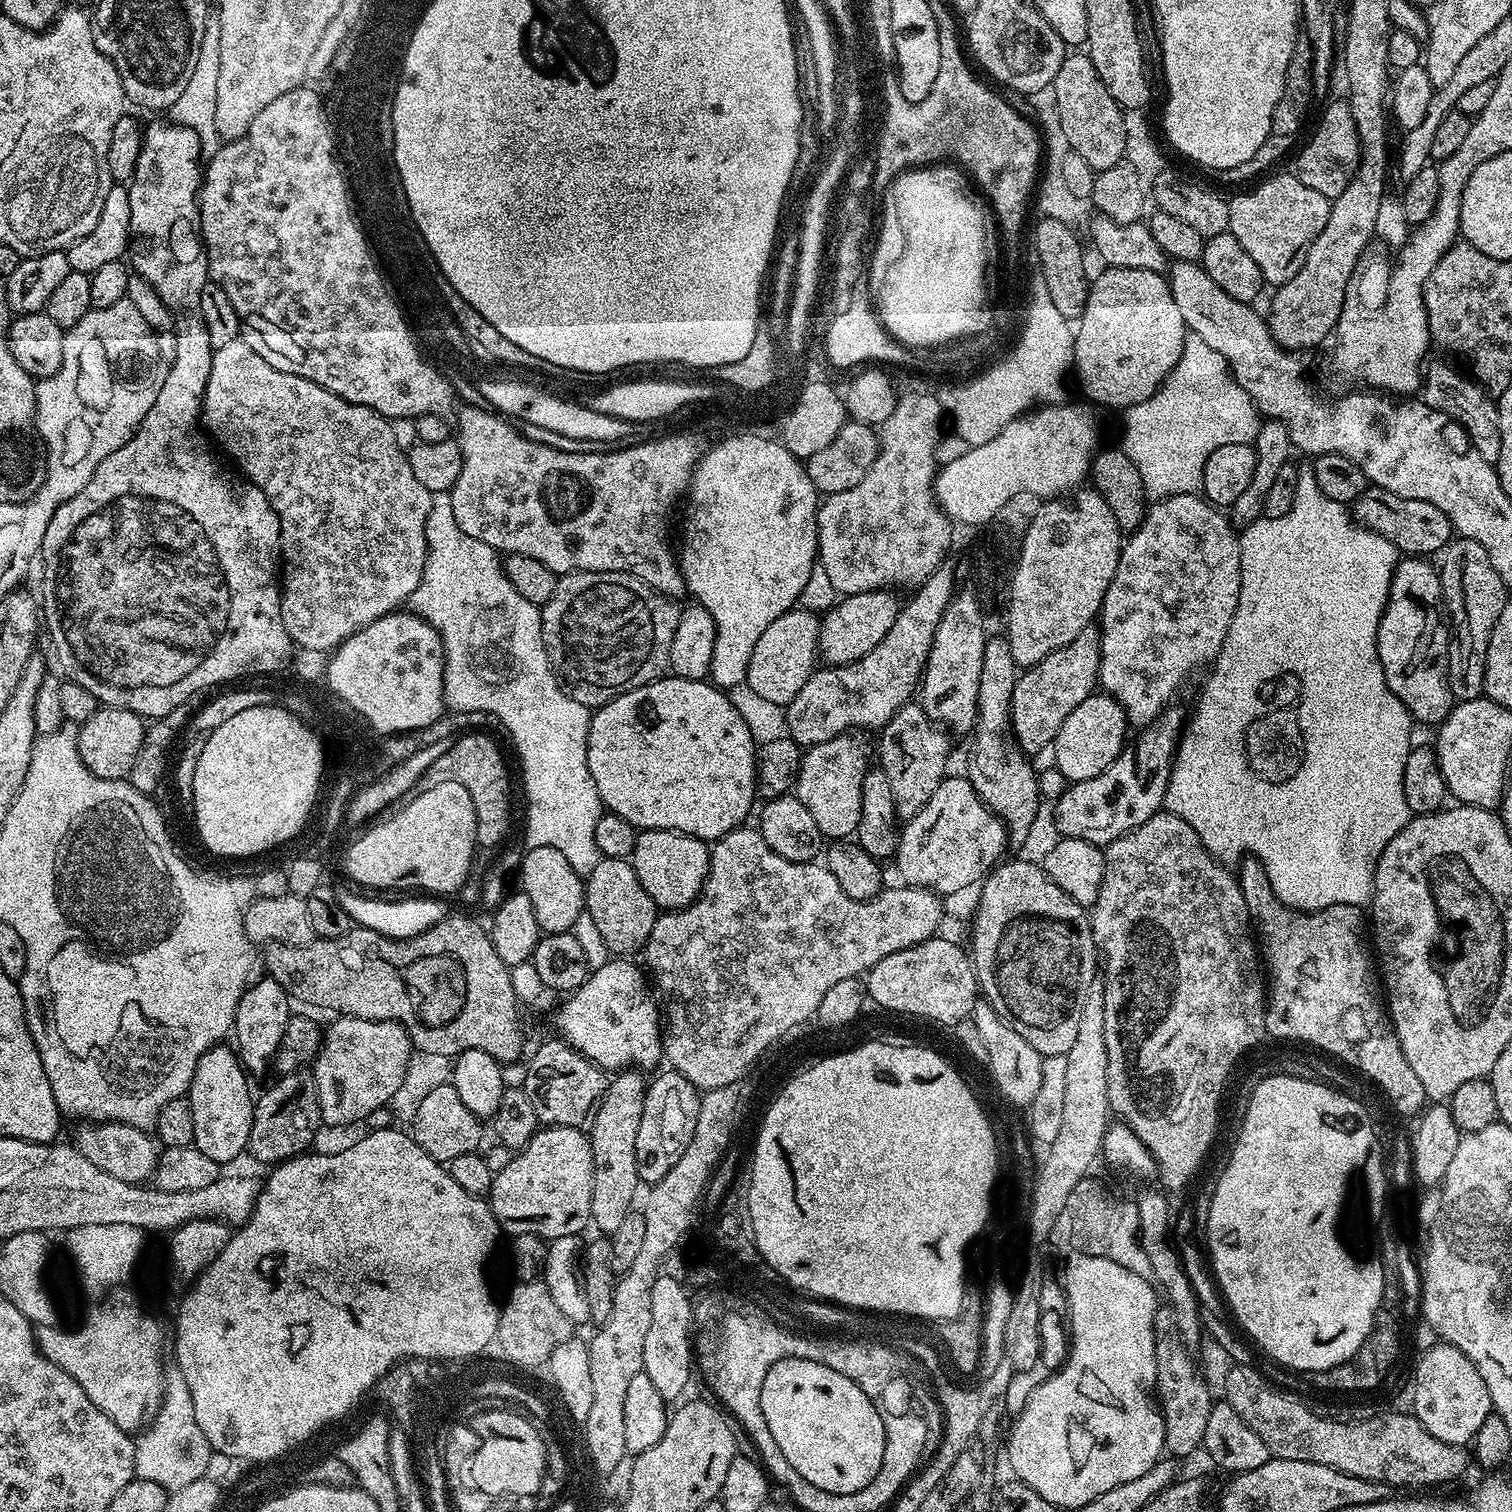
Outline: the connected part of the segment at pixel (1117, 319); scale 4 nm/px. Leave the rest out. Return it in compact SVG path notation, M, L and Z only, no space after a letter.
M1106 267L1102 276L1090 284L1088 301L1075 333L1074 376L1080 379L1080 388L1089 396L1087 399L1093 405L1127 410L1153 396L1172 373L1174 366L1178 366L1178 358L1182 358L1184 349L1186 329L1182 313L1174 303L1174 294L1161 273Z

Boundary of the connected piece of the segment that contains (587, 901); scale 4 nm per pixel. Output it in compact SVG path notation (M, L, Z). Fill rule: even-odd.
M609 856L601 858L586 877L584 906L594 918L609 953L616 958L632 958L635 952L637 955L643 949L658 915L656 903L646 890L642 890L642 882L638 882L638 874L634 874L631 859L619 860Z

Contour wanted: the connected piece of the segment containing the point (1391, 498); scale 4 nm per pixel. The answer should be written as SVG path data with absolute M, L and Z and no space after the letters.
M1369 486L1364 493L1350 504L1350 515L1361 528L1368 528L1374 534L1386 538L1397 553L1412 558L1428 558L1431 552L1439 553L1448 547L1454 533L1452 523L1438 506L1422 502L1418 498L1402 498L1390 494L1390 490Z

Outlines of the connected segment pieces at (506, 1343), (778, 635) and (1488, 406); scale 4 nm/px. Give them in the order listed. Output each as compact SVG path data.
M543 1279L525 1280L513 1283L504 1304L499 1305L500 1317L495 1343L500 1344L500 1352L512 1364L520 1368L536 1368L547 1365L550 1354L562 1342L573 1339L574 1325L550 1298Z
M797 606L791 612L782 614L782 618L774 618L774 622L766 626L766 631L762 633L762 638L758 638L754 654L750 654L748 663L746 684L753 696L787 706L798 694L798 690L806 686L818 664L820 621L821 617L817 613Z
M1436 364L1429 372L1427 369L1426 379L1422 384L1422 399L1425 404L1435 408L1437 413L1443 414L1449 421L1457 420L1472 439L1471 451L1479 454L1487 464L1495 465L1498 450L1502 448L1500 409L1497 401L1493 397L1491 400L1488 397L1491 395L1481 388L1471 375L1465 374L1459 367L1456 368L1451 368L1448 364Z

